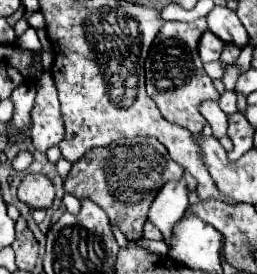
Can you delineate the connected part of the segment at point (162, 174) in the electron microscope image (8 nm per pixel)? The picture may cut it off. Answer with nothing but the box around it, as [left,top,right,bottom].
[64,137,182,241]

